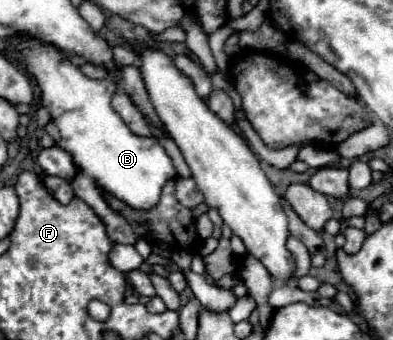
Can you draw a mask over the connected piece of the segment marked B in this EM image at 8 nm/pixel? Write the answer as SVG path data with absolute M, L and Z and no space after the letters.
M25 35L19 41L17 51L21 53L21 61L27 65L27 71L35 77L41 87L43 107L49 111L53 123L59 127L61 141L59 149L71 153L73 165L77 173L71 181L75 195L103 217L107 227L107 235L115 243L135 245L141 237L151 235L151 225L131 223L119 211L111 209L109 201L103 199L101 193L109 193L115 199L123 201L131 209L149 211L159 199L167 181L177 177L177 169L173 167L171 157L165 153L163 145L157 137L139 137L127 129L123 119L111 107L111 97L117 91L117 85L111 79L87 79L75 65L69 63L67 57L59 53L53 45L43 45L41 41Z

